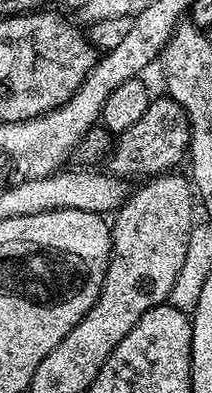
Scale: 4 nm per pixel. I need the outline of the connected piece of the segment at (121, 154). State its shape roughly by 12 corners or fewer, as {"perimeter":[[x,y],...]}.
{"perimeter":[[167,96],[117,135],[106,166],[159,175],[185,157],[190,125]]}

